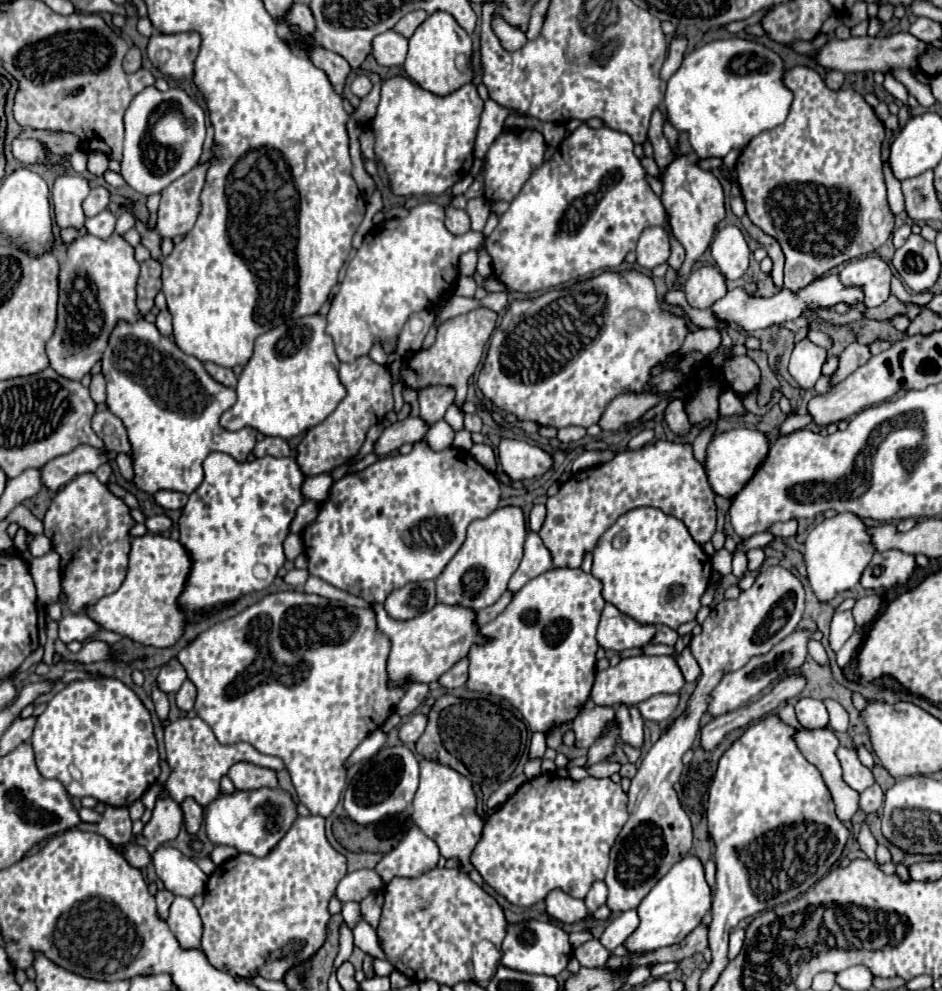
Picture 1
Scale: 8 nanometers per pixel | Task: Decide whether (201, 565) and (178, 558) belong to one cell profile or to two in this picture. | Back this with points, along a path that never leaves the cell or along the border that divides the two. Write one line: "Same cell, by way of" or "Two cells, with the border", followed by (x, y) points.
Two cells, with the border (179, 540), (180, 543), (189, 551), (189, 556), (192, 556), (192, 570), (190, 571), (188, 581), (185, 582), (184, 592), (180, 595), (179, 600)

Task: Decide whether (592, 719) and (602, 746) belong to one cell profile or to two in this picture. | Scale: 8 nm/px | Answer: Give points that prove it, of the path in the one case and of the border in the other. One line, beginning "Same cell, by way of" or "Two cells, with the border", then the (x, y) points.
Two cells, with the border (585, 752), (588, 750), (589, 746), (592, 746), (592, 743), (596, 741), (597, 736), (600, 735), (601, 732), (605, 730), (611, 722), (614, 721)

